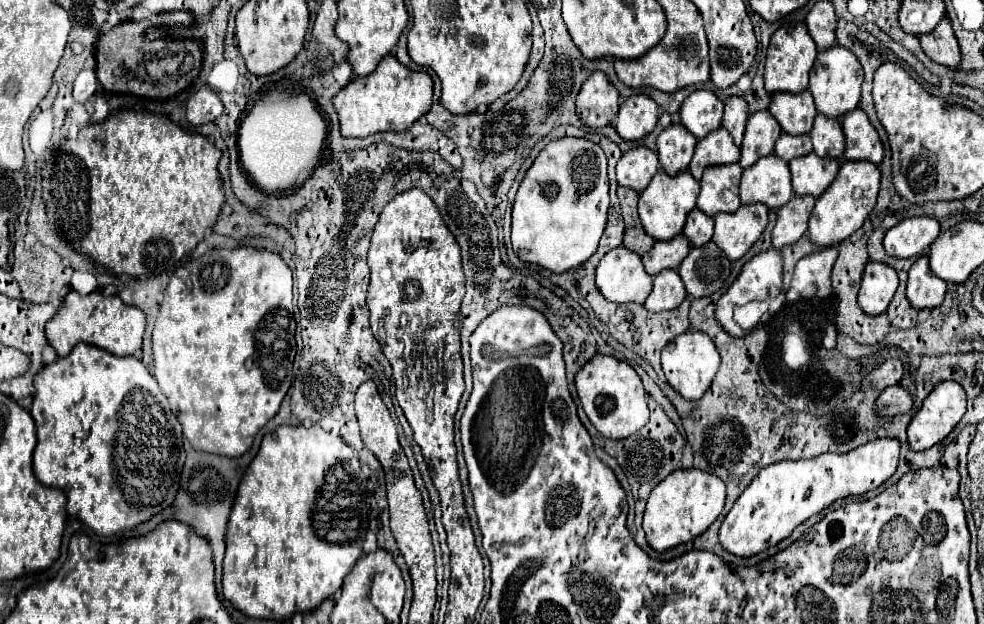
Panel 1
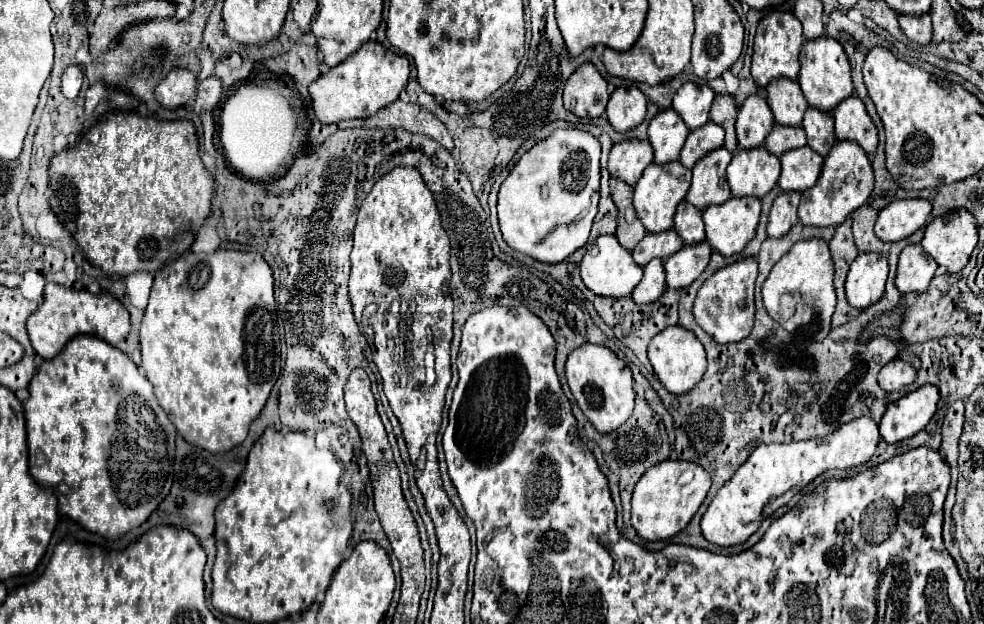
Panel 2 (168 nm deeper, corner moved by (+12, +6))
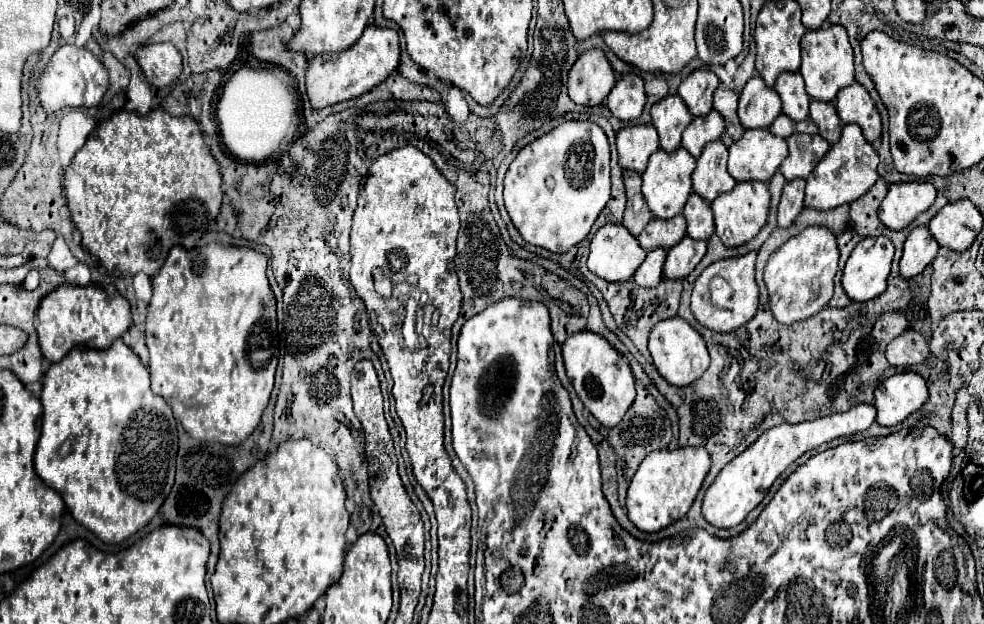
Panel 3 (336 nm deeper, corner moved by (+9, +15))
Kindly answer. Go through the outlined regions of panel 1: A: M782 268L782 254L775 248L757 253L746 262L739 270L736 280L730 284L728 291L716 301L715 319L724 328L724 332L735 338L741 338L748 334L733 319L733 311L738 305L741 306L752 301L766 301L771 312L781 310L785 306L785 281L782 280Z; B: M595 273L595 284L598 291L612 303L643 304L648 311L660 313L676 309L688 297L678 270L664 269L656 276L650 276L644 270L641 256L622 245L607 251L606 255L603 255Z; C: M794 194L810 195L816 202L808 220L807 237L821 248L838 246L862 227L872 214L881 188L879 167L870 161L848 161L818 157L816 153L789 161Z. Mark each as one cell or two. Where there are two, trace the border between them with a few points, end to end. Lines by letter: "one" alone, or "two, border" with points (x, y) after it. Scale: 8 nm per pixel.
A: one
B: two, border (653, 276), (651, 290), (643, 304)
C: two, border (841, 161), (835, 177), (816, 198)

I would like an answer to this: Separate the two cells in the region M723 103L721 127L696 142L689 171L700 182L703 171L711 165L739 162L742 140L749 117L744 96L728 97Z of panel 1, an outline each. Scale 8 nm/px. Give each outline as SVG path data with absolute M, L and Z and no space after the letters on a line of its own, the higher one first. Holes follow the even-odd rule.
M744 96L728 97L725 101L721 126L732 134L734 144L741 148L749 117L748 103Z
M719 127L696 142L689 171L700 182L703 171L711 165L724 165L739 162L741 148L734 144L732 134Z

